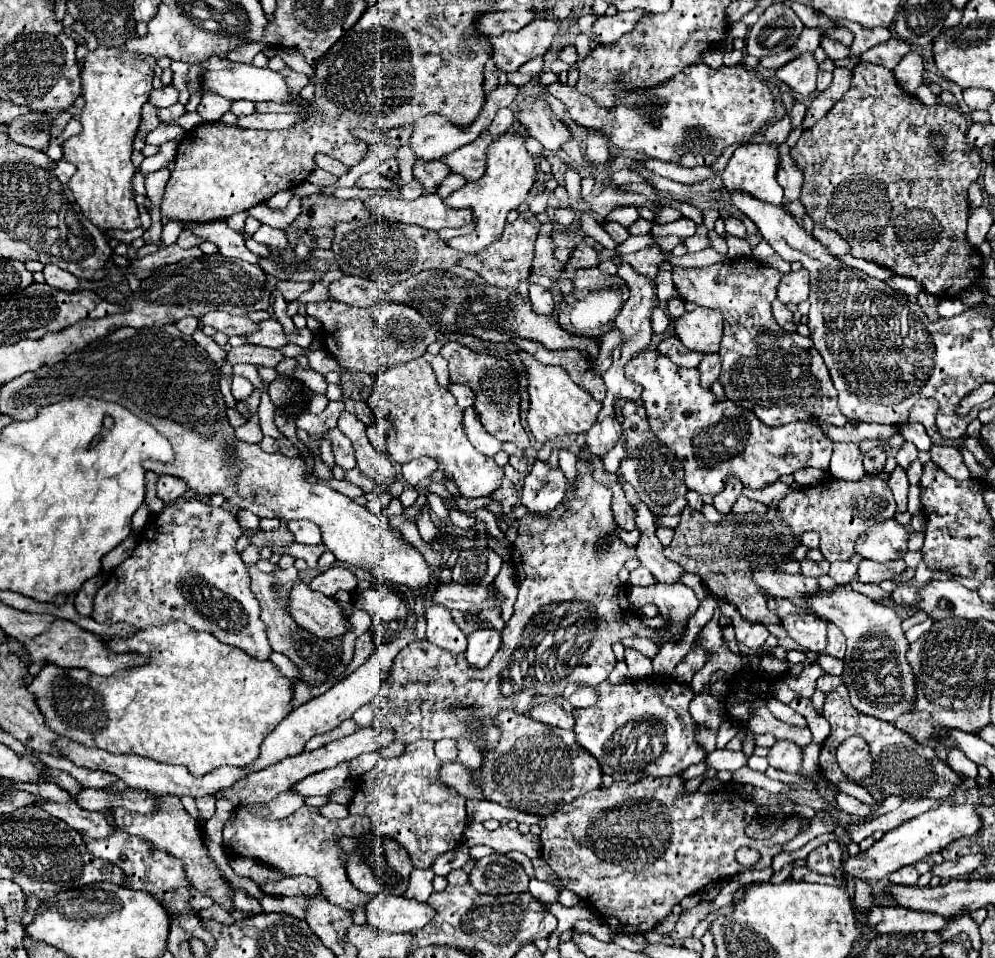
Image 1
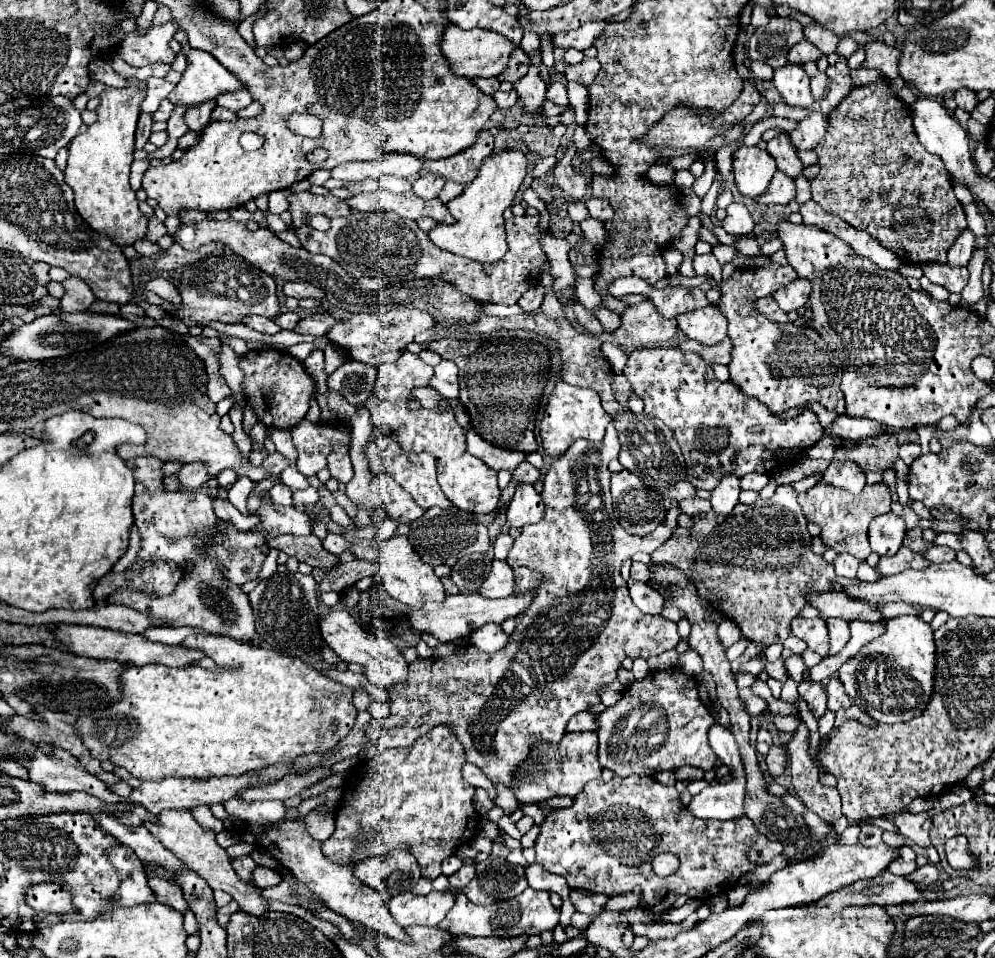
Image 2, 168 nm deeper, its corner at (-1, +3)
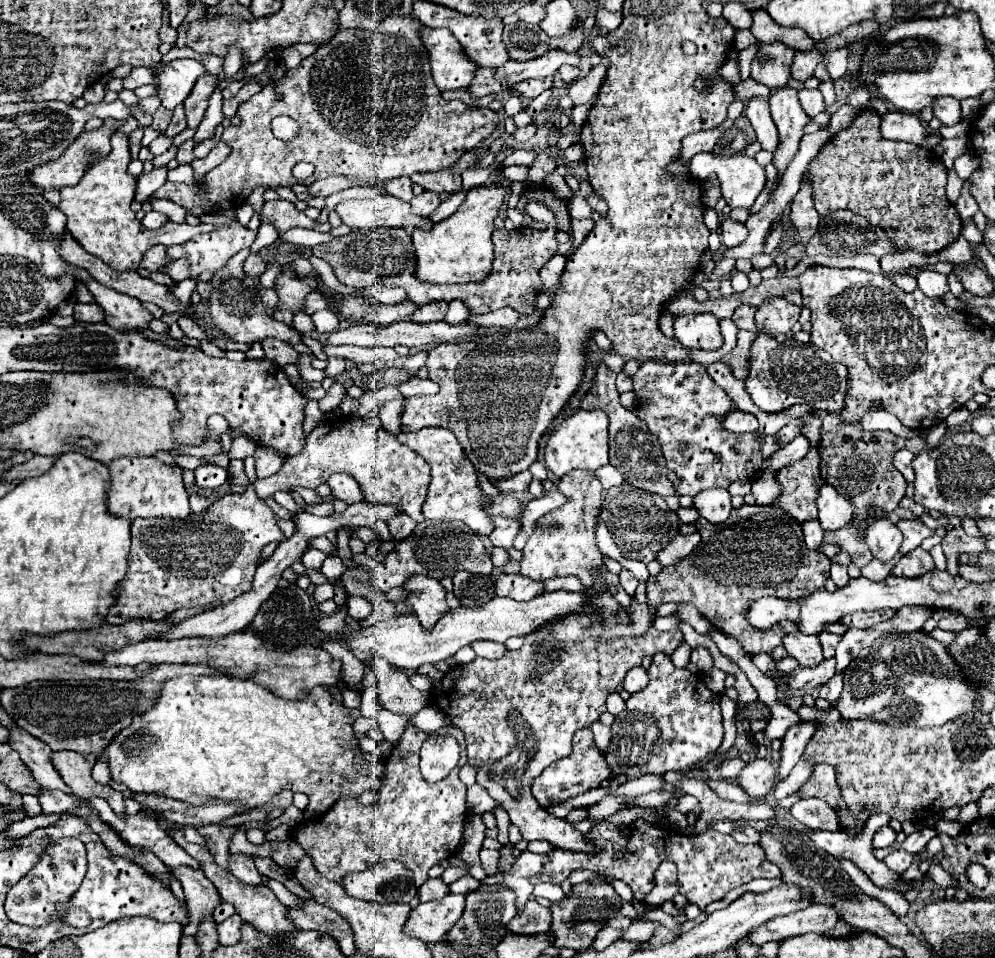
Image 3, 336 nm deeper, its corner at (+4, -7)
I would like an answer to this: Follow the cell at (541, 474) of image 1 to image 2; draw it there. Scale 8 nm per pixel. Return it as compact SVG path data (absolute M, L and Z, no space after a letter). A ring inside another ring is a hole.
M521 484L505 510L507 526L523 528L525 524L539 522L543 518L543 510L543 498L535 492L535 488L531 484Z

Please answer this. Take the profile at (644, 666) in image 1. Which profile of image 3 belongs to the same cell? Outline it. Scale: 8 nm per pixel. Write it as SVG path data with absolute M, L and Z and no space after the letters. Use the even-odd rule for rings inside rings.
M638 666L638 668L632 668L632 670L626 674L622 686L624 686L626 692L634 694L634 692L640 692L646 684L648 684L648 674L646 674L646 670L644 670L642 666Z

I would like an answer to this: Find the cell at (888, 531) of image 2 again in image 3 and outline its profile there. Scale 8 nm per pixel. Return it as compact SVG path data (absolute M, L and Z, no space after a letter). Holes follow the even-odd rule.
M878 518L866 528L866 544L874 558L890 562L902 544L902 532L888 518Z

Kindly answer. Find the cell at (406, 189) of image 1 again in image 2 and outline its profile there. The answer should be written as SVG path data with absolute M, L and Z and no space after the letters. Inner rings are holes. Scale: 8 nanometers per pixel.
M387 176L381 180L381 186L391 186L393 192L409 192L411 190L411 182L405 178L395 178L395 176Z

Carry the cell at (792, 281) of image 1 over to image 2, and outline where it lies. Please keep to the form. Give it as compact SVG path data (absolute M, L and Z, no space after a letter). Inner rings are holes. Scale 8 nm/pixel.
M797 278L791 284L779 288L773 294L773 298L775 298L775 302L779 304L781 310L791 312L791 310L803 308L807 304L807 300L809 300L809 294L811 294L811 282L803 280L803 278Z

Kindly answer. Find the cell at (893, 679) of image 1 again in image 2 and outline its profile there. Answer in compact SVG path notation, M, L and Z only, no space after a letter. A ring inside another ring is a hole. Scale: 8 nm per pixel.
M897 616L887 622L887 632L869 642L857 658L845 662L839 680L845 692L875 722L895 724L919 716L933 696L935 678L935 642L933 628L919 616Z

